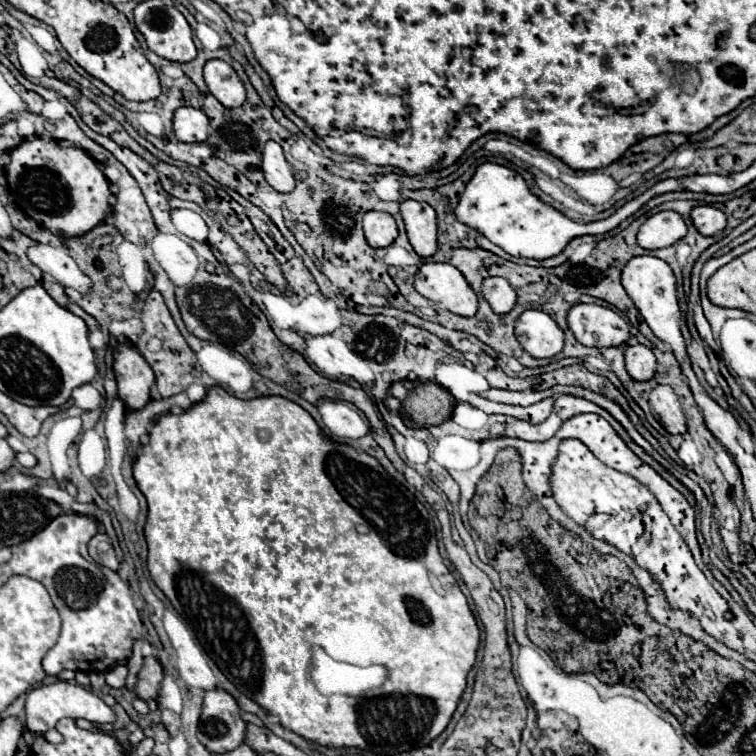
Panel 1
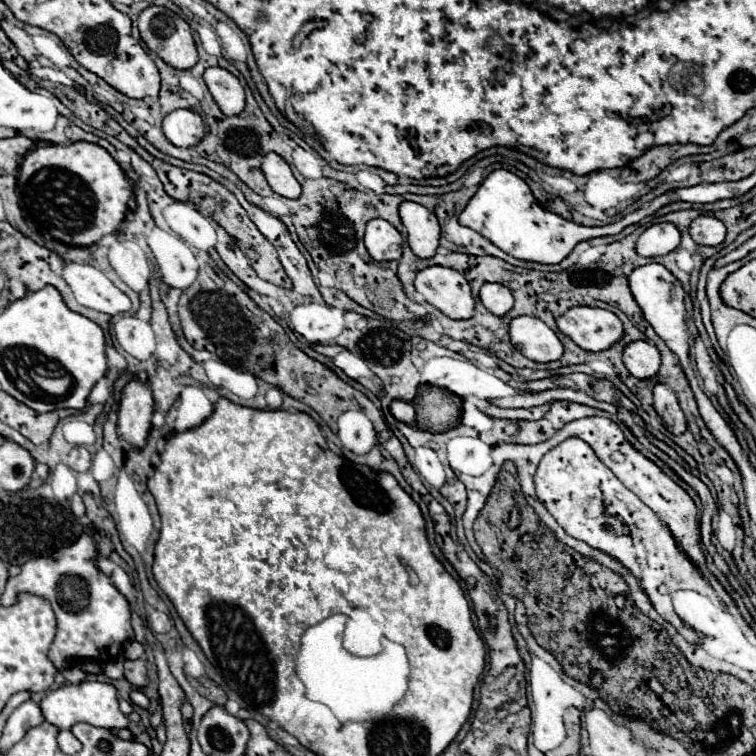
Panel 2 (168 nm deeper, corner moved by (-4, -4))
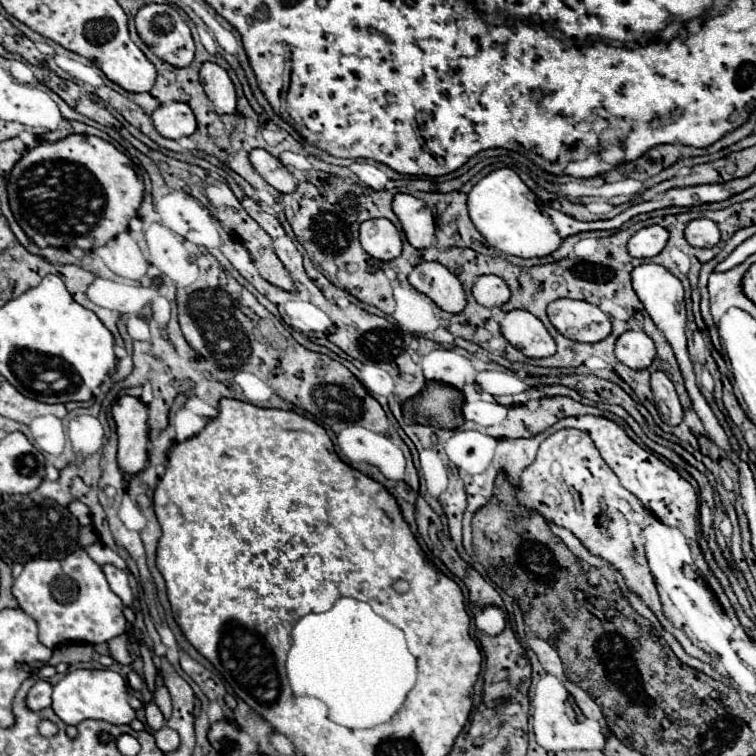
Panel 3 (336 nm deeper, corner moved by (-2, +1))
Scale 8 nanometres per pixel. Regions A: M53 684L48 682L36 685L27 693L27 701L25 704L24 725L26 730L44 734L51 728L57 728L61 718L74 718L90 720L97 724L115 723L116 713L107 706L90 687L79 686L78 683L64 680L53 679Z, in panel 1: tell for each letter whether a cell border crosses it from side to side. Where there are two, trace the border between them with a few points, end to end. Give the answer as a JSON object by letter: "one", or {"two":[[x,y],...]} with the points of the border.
{"A":"one"}

